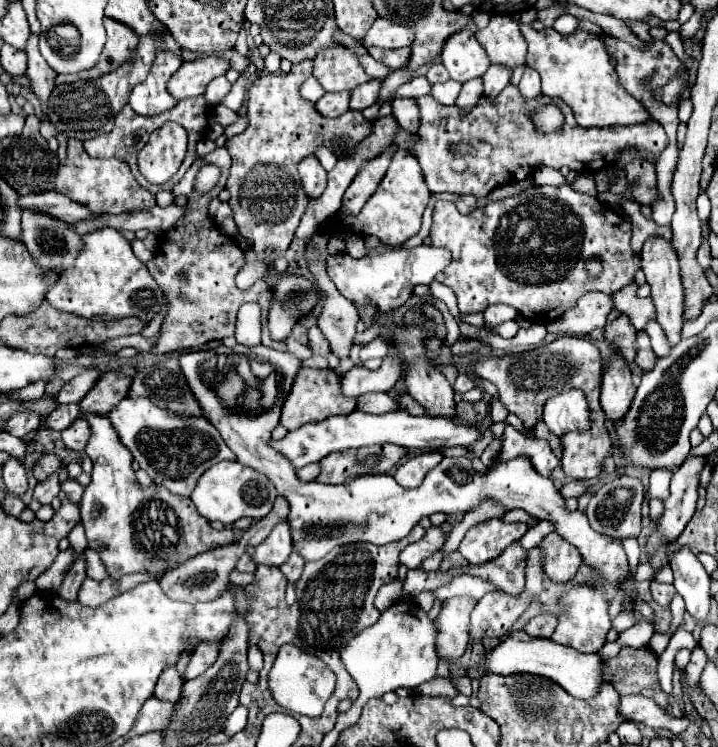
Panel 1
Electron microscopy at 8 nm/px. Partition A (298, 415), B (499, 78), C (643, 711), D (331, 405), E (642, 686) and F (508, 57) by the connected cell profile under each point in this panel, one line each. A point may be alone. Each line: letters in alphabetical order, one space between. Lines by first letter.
A D
B
C
E
F

